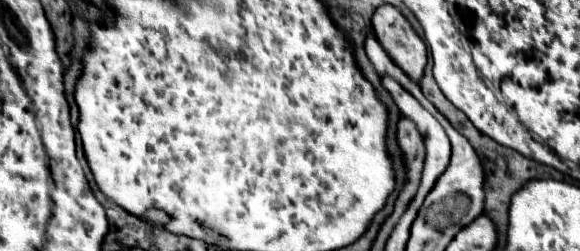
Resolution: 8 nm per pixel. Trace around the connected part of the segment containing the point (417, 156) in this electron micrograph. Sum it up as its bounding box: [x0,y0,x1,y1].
[388,119,424,225]

